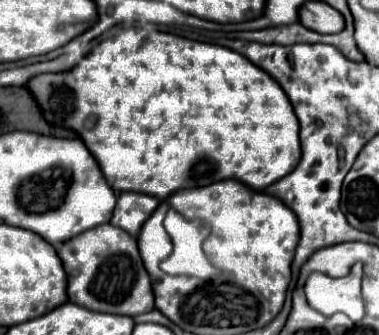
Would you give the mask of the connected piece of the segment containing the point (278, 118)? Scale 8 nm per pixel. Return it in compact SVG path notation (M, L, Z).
M127 27L119 29L111 39L101 41L89 55L85 55L71 71L61 71L61 73L39 73L29 79L27 89L35 103L39 105L43 119L53 125L53 127L63 127L63 129L73 129L85 147L95 155L107 183L115 191L139 191L145 195L155 195L157 199L167 199L171 193L179 189L189 189L189 187L203 187L215 181L223 179L235 179L251 187L253 191L265 191L271 183L279 181L287 171L295 169L295 163L299 163L299 123L295 119L293 107L271 75L267 75L263 69L255 67L247 57L243 57L237 51L231 51L221 45L211 45L211 43L201 43L201 41L191 41L173 33L163 33L163 31L147 31L139 27Z

